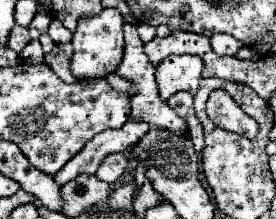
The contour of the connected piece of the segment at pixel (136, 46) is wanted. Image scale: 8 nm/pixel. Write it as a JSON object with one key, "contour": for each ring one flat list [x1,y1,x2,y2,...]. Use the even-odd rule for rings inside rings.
{"contour":[[124,24,124,40,126,40,124,60,122,60,120,68,116,70,116,74,132,82,132,96,130,96,132,118,134,120,148,120,148,124,154,128,166,128,172,132,186,132,186,122,176,112,172,112,172,108,168,108,168,104,164,100,160,100,160,96,158,96,158,88,156,88,156,80,154,80,154,66,144,52,144,42,140,40,134,24]]}

